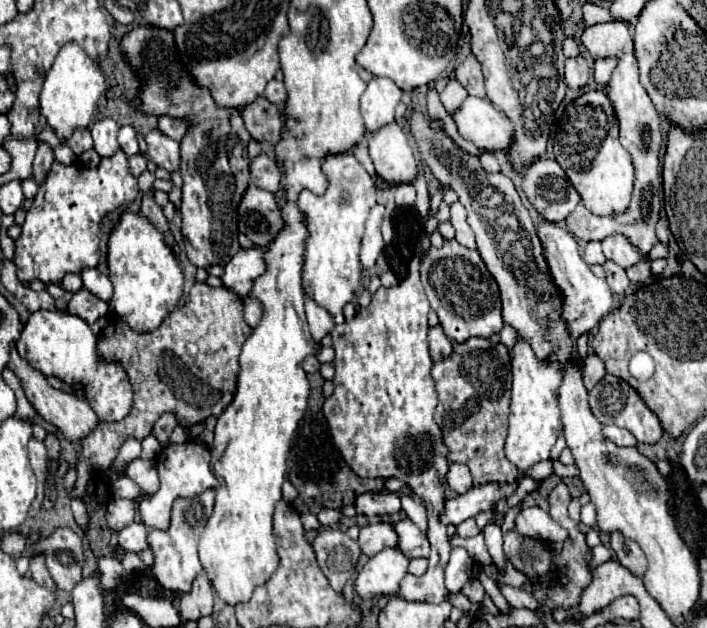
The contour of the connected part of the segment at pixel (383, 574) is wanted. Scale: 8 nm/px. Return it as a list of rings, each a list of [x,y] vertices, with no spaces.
[[[396,547],[382,549],[358,573],[354,589],[360,597],[398,593],[400,581],[408,575],[410,559]]]

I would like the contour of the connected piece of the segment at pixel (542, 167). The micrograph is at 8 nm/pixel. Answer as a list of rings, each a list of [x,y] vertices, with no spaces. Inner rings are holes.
[[[538,159],[526,167],[522,189],[534,209],[552,223],[562,223],[582,203],[562,167],[548,159]]]

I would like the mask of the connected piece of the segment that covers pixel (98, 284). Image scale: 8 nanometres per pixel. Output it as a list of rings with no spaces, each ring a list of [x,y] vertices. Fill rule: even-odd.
[[[84,269],[80,273],[80,279],[82,279],[82,285],[90,293],[100,297],[102,301],[110,301],[110,297],[112,297],[112,283],[110,283],[110,279],[104,273],[100,273],[98,269]]]

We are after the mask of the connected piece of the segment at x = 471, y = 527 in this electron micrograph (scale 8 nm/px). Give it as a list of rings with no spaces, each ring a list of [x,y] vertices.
[[[466,519],[464,523],[460,523],[460,525],[456,527],[456,533],[458,533],[460,537],[474,537],[474,535],[480,533],[480,529],[476,527],[476,521],[474,521],[474,519]]]

